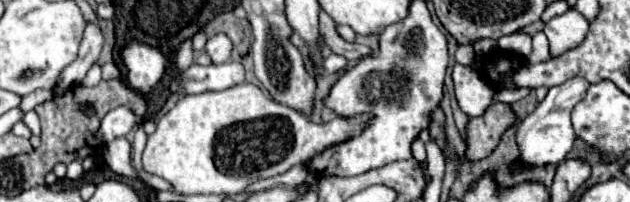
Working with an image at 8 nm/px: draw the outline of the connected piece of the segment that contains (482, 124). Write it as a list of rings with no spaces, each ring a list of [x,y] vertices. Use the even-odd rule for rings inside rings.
[[[494,102],[484,116],[468,122],[468,160],[482,160],[498,146],[502,134],[516,124],[516,116],[510,104]]]

